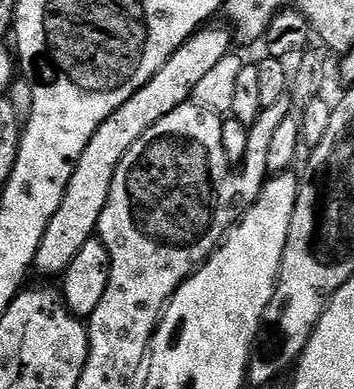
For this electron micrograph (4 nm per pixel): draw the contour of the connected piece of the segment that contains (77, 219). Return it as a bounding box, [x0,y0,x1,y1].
[34,27,232,278]

